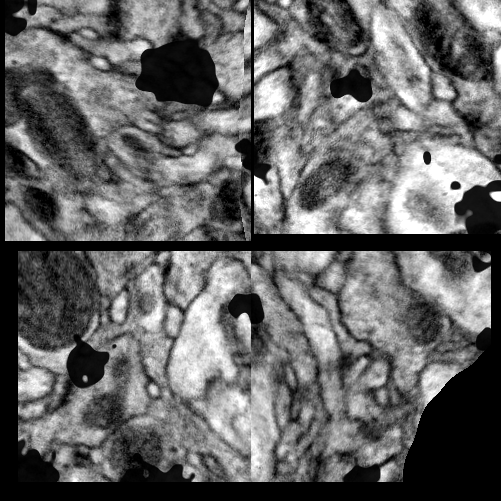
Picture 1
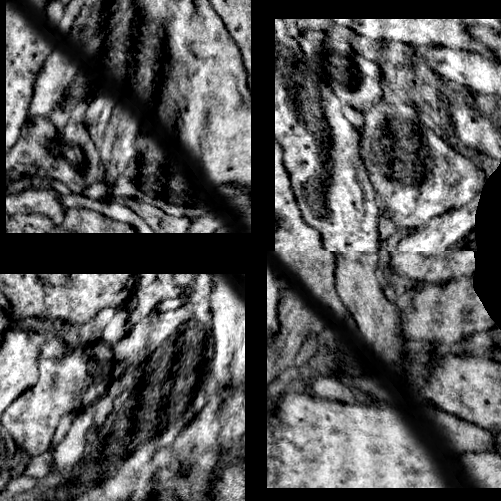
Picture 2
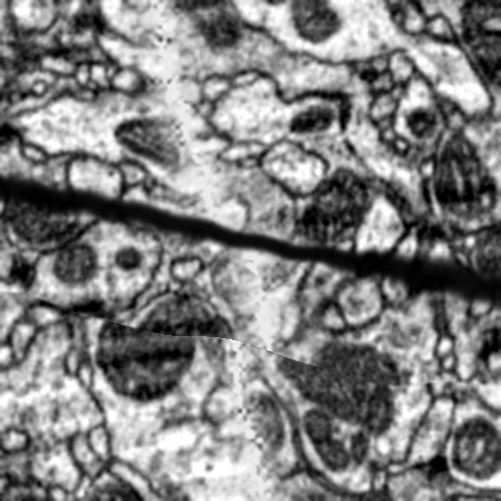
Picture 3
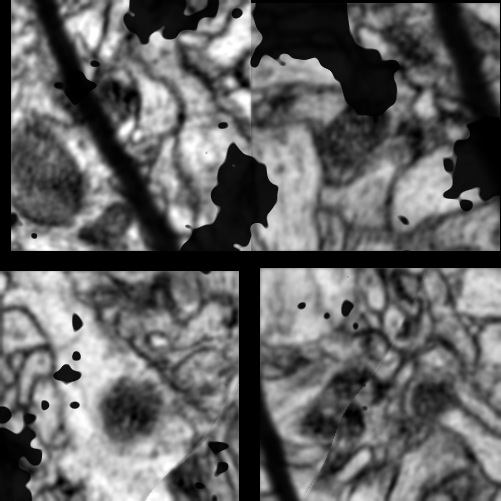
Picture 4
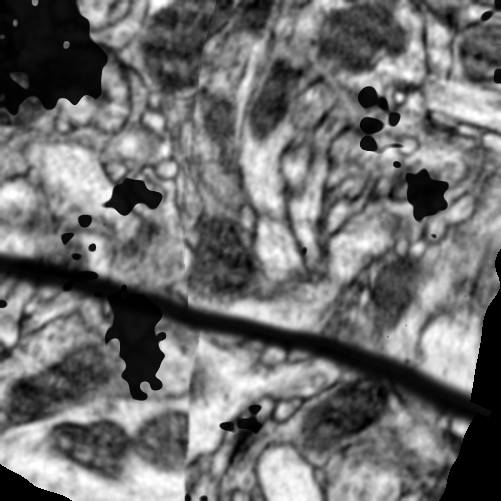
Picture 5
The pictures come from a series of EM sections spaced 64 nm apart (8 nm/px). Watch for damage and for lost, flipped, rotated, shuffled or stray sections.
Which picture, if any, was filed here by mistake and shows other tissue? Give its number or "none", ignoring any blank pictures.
2

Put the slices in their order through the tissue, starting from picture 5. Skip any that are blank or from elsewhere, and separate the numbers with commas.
5, 3, 1, 4

